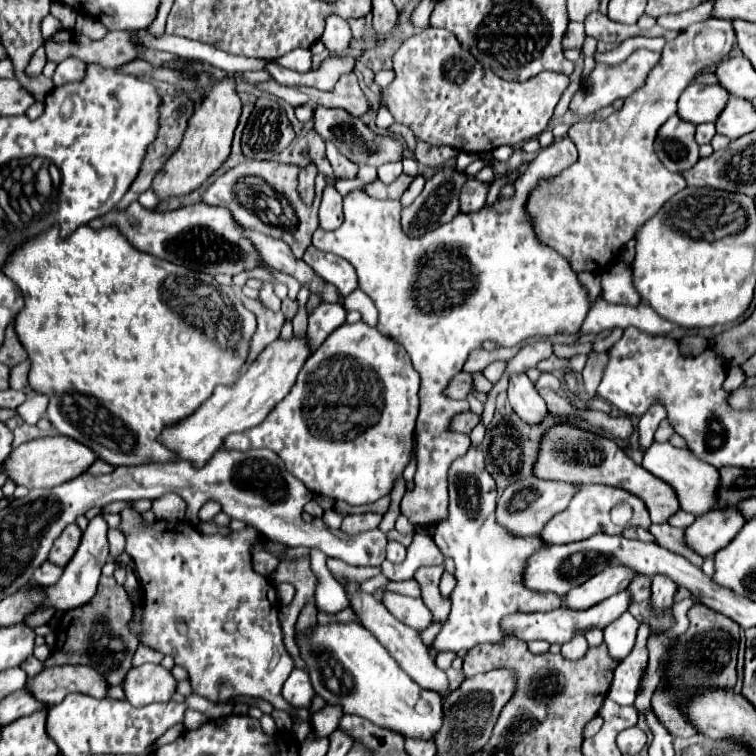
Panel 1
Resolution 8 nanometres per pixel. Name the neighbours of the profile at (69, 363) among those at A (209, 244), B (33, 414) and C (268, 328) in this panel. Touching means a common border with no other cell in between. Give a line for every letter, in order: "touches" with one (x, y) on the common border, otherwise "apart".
A: touches (148, 252)
B: touches (47, 402)
C: touches (252, 333)

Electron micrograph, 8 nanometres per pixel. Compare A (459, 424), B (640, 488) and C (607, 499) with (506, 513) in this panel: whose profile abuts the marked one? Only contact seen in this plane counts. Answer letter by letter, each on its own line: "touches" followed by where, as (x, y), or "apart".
A: apart
B: touches (553, 480)
C: touches (558, 511)

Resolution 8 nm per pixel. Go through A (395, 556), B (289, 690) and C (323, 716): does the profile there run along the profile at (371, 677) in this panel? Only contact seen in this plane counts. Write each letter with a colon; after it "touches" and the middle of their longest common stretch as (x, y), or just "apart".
A: apart
B: touches (309, 681)
C: touches (337, 704)

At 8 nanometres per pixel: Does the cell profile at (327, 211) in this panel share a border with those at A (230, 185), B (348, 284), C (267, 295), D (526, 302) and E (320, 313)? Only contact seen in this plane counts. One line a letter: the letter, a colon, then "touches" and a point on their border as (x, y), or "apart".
A: touches (319, 206)
B: apart
C: apart
D: touches (342, 221)
E: apart

